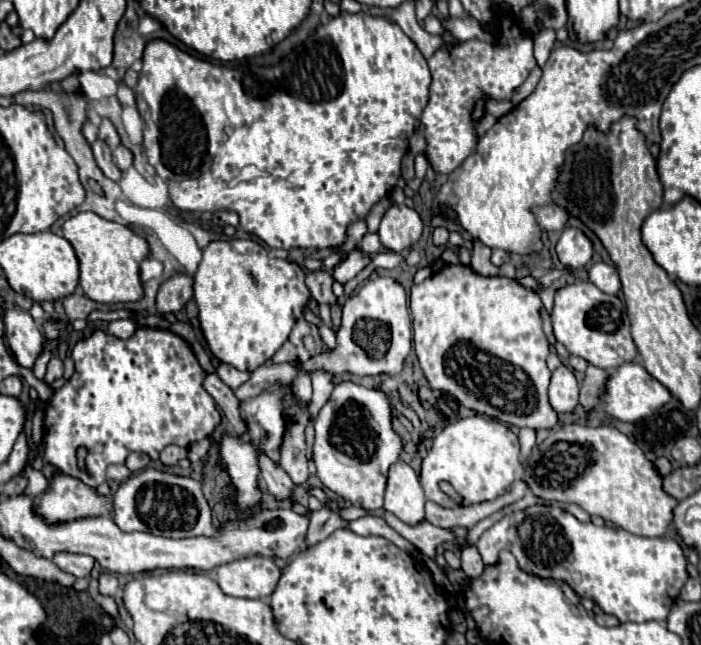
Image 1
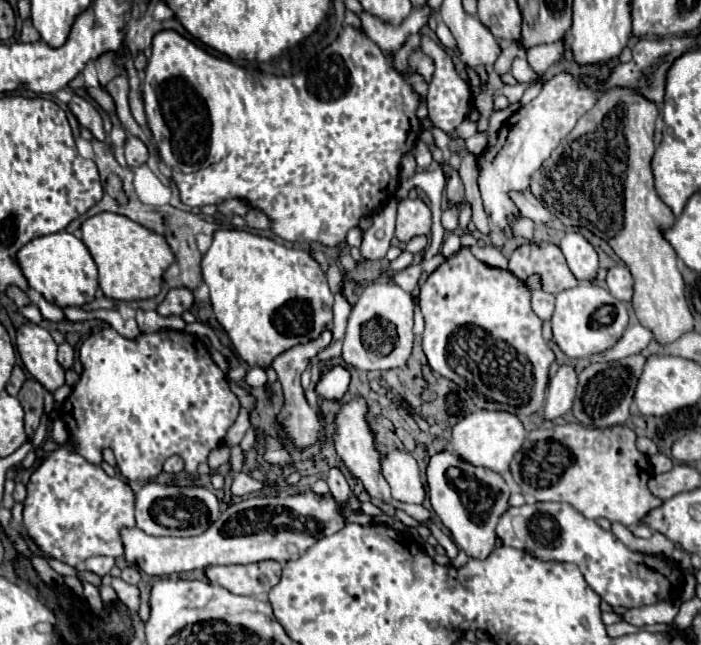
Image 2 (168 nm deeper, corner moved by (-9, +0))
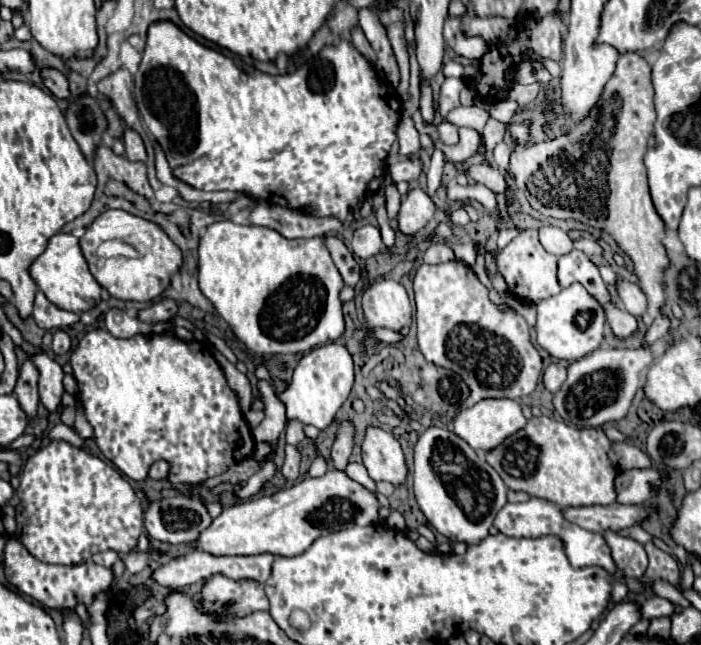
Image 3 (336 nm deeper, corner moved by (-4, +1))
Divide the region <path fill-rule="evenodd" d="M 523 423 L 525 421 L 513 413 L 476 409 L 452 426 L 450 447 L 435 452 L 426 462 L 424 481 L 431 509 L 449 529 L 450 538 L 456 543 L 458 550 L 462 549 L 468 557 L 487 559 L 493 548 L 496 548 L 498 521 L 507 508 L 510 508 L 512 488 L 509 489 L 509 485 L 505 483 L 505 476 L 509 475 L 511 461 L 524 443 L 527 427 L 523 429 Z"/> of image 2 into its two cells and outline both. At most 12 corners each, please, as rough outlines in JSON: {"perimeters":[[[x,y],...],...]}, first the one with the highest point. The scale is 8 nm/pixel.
{"perimeters":[[[476,409],[452,426],[451,450],[507,476],[525,421]],[[451,447],[426,462],[426,496],[468,557],[487,559],[510,508],[505,475]]]}

